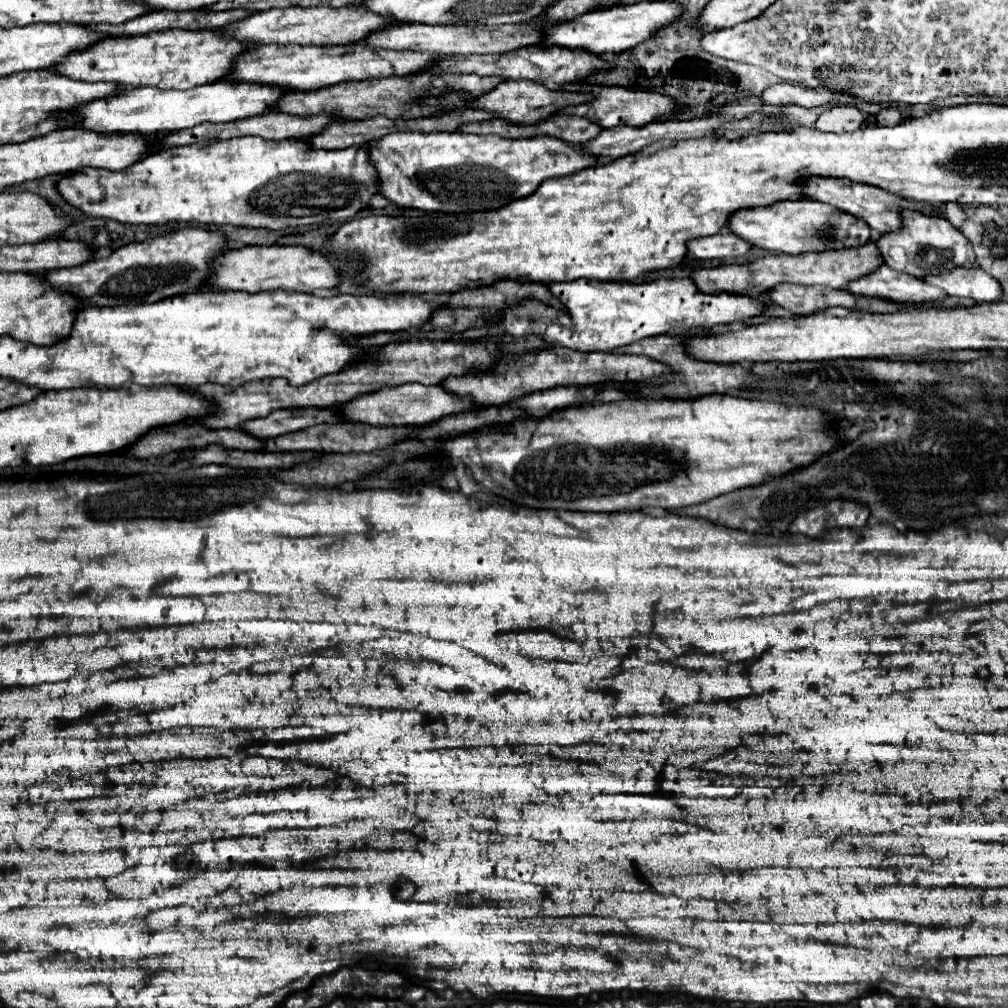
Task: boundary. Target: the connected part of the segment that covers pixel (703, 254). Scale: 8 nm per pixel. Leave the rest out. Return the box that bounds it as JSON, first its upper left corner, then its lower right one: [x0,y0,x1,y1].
[687,231,751,259]

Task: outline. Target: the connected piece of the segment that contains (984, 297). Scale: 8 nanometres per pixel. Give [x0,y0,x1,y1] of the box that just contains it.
[923,267,1001,303]

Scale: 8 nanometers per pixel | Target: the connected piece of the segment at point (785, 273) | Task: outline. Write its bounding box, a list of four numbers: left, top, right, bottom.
[691,243,883,295]

